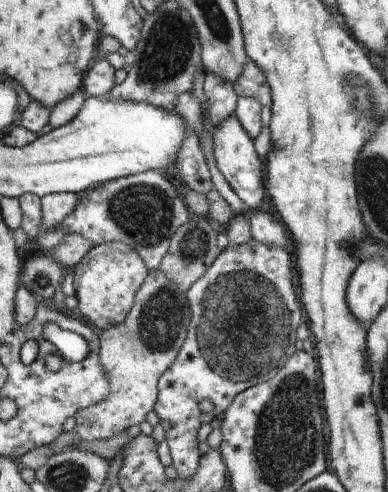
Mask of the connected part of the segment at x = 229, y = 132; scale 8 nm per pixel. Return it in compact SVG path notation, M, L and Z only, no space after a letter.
M234 114L219 122L212 130L214 160L218 170L232 187L232 190L243 200L248 212L258 210L267 195L265 181L262 181L264 164L256 154L253 140L248 136L238 117Z

